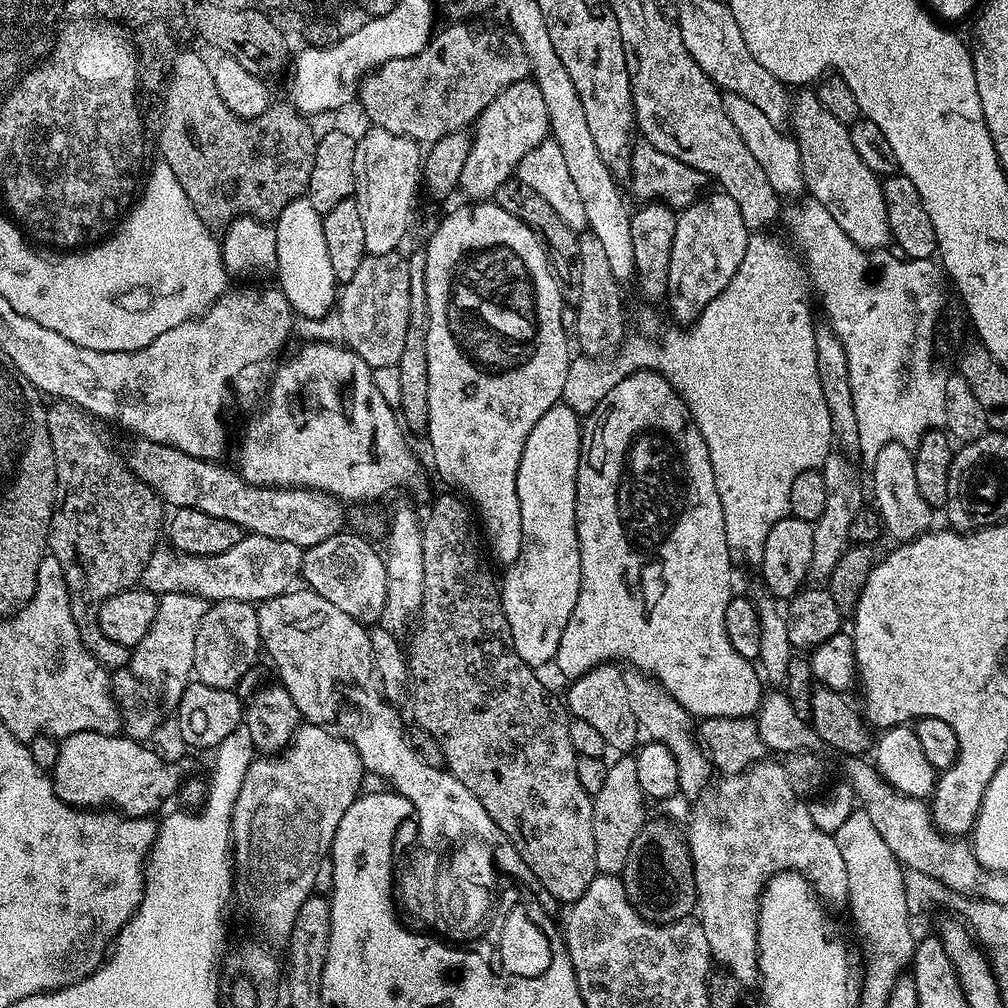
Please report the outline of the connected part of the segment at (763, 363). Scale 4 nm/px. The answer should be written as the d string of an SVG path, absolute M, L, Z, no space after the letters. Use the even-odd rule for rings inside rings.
M768 234L749 235L746 254L742 254L742 266L738 266L738 270L734 274L734 278L730 278L726 290L722 290L722 294L718 294L718 298L714 298L714 302L710 302L710 306L706 306L706 310L702 310L702 314L692 321L687 330L681 331L684 332L681 336L672 336L665 342L664 346L660 346L656 343L658 341L649 340L647 336L636 334L633 340L632 337L625 339L624 343L612 353L610 358L601 360L583 354L573 355L568 362L566 386L562 397L563 403L567 404L570 410L574 410L577 416L584 418L587 417L587 412L593 411L592 413L595 413L599 409L602 398L606 398L608 391L618 382L622 382L622 378L626 378L635 372L656 374L656 371L660 371L659 375L667 380L675 392L684 400L684 407L692 415L696 429L700 431L706 442L706 450L710 454L710 466L714 470L714 486L718 490L718 498L722 502L722 518L726 522L728 548L733 557L740 559L741 556L742 559L749 560L752 566L759 565L766 546L766 534L770 534L772 527L782 517L790 513L790 486L793 484L794 478L798 478L798 474L802 474L802 470L823 469L824 460L834 448L828 403L822 394L822 382L816 372L818 368L816 328L814 323L812 324L812 312L808 309L808 296L804 293L804 272L800 269L799 262L774 237L764 235Z

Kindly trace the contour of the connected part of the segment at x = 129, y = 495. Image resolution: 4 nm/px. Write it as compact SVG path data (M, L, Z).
M52 402L47 405L46 426L50 430L50 442L54 446L56 459L56 505L52 511L52 521L48 531L50 554L58 558L66 578L66 590L70 594L70 614L78 626L78 638L82 646L103 668L115 670L129 667L130 650L118 642L110 642L102 634L98 606L106 598L141 583L144 568L158 547L156 539L162 536L166 524L166 505L161 496L134 475L128 461L119 456L104 441L104 436L95 428L93 417L82 408L67 402Z

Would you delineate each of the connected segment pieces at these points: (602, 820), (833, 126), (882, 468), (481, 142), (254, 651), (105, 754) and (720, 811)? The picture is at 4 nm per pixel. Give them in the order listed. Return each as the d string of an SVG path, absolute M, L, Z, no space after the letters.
M620 754L616 761L608 764L606 783L602 790L592 796L592 813L594 814L594 858L596 859L597 873L605 876L620 876L626 866L626 858L630 858L630 846L634 846L634 838L638 838L638 830L642 830L646 819L644 804L646 797L638 784L638 766L635 755Z
M815 91L797 92L800 93L797 96L795 93L790 104L790 132L800 151L800 169L807 195L824 207L859 248L887 249L892 244L892 231L881 177L858 158L854 142L850 142L849 125L838 122L838 118L822 106Z
M887 444L878 450L878 458L871 461L872 488L870 484L870 496L874 501L874 507L880 514L880 523L883 531L893 536L893 541L907 542L917 540L925 532L933 527L932 516L934 510L922 498L918 491L918 481L914 475L913 451L901 444Z
M531 78L514 82L506 90L502 90L502 94L498 94L498 98L494 98L494 102L490 102L490 106L486 106L486 110L478 117L474 131L471 133L470 154L466 154L466 166L462 166L459 191L465 192L468 198L476 202L484 202L495 197L498 186L502 186L502 182L513 179L522 158L526 158L526 154L530 154L534 146L549 139L549 136L548 111L546 101L542 98L542 90Z
M252 602L247 608L218 608L214 603L206 608L194 641L192 675L199 683L235 689L242 676L254 667L256 655L262 652L256 610Z
M79 732L63 737L56 750L50 779L58 798L74 808L96 810L107 806L129 818L148 818L163 800L177 795L182 783L180 768L167 764L147 743L123 734Z
M764 758L757 764L750 765L744 772L725 775L715 781L711 790L705 791L699 797L700 805L696 808L696 813L692 816L692 821L688 824L688 832L686 831L686 839L688 848L692 851L692 869L696 875L696 907L698 909L698 919L702 930L706 930L706 942L710 942L710 950L712 951L713 961L717 965L721 964L721 969L726 970L727 975L733 976L738 983L745 986L755 985L758 980L758 953L756 951L756 926L760 914L760 894L764 891L765 884L776 875L777 872L799 872L801 876L808 879L812 889L816 891L817 897L825 905L833 904L836 908L844 908L848 903L848 891L850 890L850 878L846 878L846 862L842 859L842 850L838 850L838 842L835 835L831 832L823 832L818 830L818 826L814 826L814 818L810 818L810 810L808 804L801 799L798 794L790 788L789 779L786 776L786 770L783 763L775 762L770 758Z

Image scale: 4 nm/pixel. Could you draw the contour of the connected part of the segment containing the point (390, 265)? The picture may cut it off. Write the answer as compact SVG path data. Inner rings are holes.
M399 251L365 255L357 273L350 282L341 287L338 294L336 314L342 321L343 341L373 369L394 366L402 356L403 343L406 342L406 330L409 326L410 272L407 257L400 255Z

